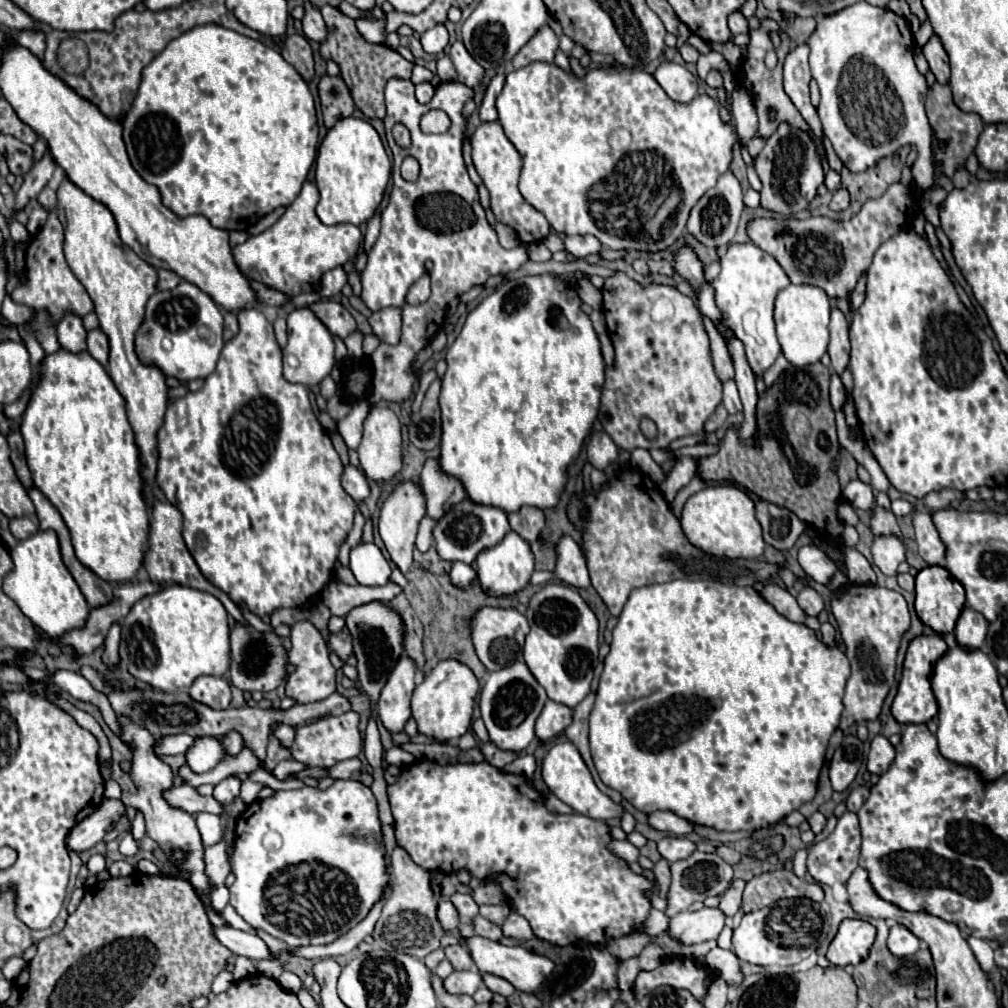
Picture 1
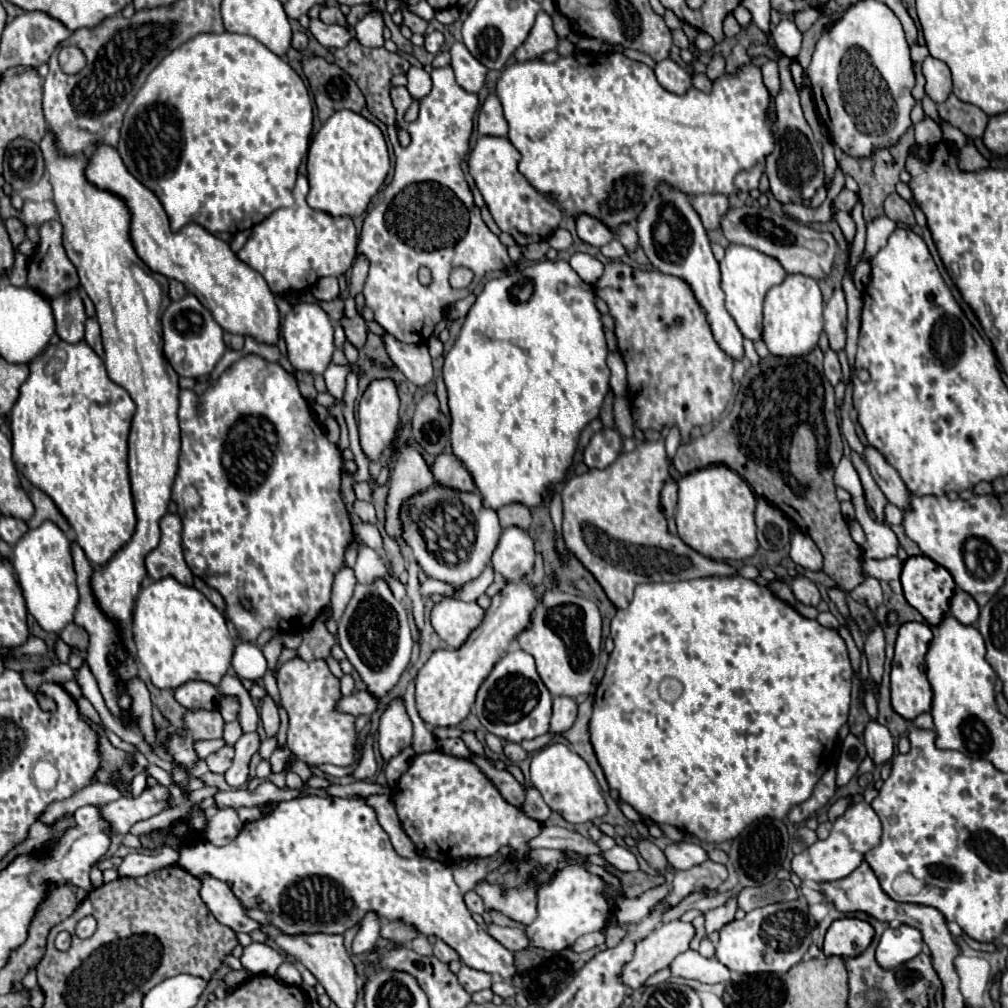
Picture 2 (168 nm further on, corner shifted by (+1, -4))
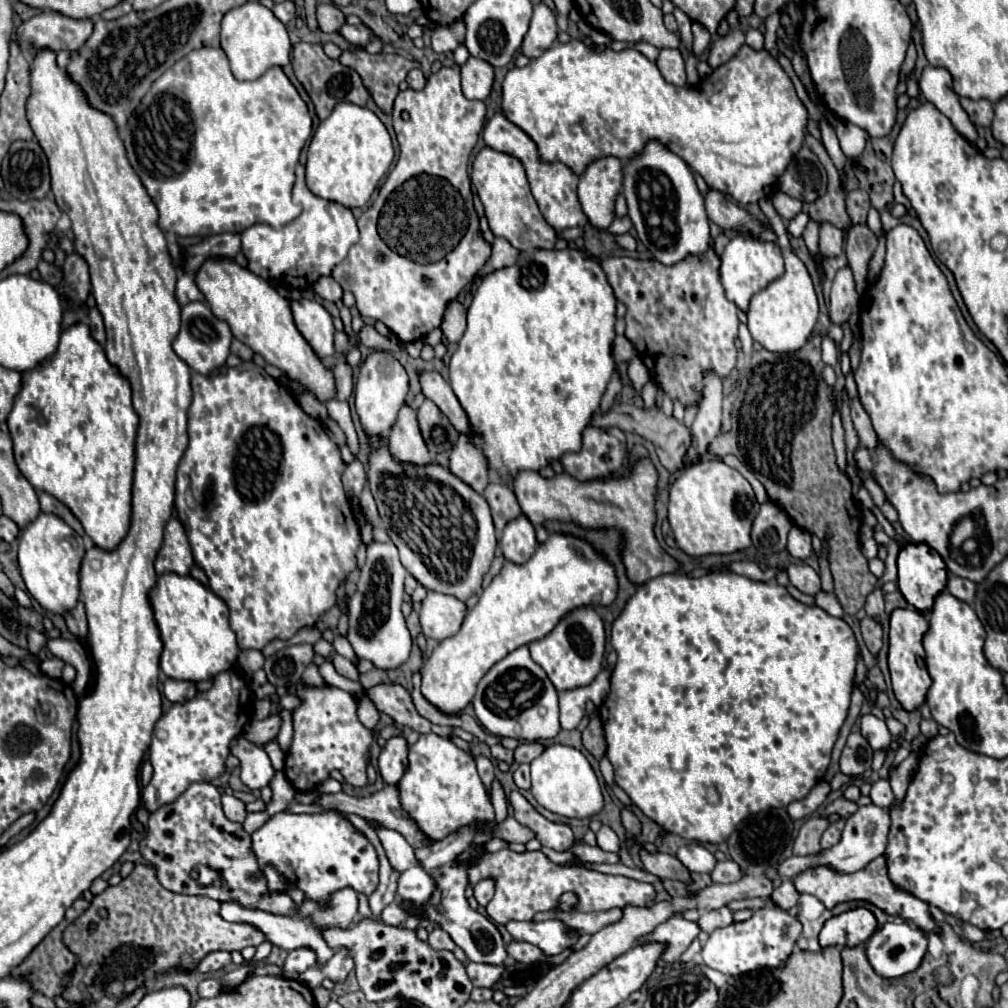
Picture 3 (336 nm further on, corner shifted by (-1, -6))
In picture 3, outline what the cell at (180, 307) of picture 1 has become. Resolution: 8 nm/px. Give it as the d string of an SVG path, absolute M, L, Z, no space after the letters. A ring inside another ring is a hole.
M191 302L181 308L181 330L175 336L173 350L193 372L209 374L213 368L225 364L229 356L231 338L233 336L231 336L229 326L217 320L205 302Z

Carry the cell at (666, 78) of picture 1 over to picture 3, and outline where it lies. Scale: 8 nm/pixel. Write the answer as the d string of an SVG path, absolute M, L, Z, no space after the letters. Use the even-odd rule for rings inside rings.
M663 48L655 64L657 64L661 76L663 76L669 84L673 84L673 86L685 86L685 84L687 84L685 62L683 62L679 50Z

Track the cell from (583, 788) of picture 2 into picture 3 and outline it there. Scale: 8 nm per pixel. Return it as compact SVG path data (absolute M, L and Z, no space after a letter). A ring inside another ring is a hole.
M551 744L531 762L531 794L543 808L567 818L591 818L605 806L589 760L577 748L565 744Z

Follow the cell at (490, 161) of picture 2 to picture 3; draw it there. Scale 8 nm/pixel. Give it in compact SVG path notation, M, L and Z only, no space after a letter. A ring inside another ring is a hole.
M485 146L473 160L471 182L485 206L485 216L487 216L489 228L493 230L495 236L509 240L515 248L519 248L523 252L535 250L535 248L551 250L555 246L557 232L543 220L543 214L539 212L535 198L531 196L525 168L519 158Z

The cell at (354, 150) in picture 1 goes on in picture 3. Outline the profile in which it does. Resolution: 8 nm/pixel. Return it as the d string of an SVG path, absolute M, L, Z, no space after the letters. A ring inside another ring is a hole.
M337 104L329 118L315 130L307 150L307 188L325 200L347 208L361 208L369 202L379 180L393 162L393 142L385 124L367 108Z

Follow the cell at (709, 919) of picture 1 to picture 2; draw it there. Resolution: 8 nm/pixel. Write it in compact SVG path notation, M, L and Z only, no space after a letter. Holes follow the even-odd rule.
M681 920L657 926L647 938L635 944L633 960L623 966L619 982L631 990L641 988L649 976L661 968L667 968L677 954L689 948L693 932L693 926Z

